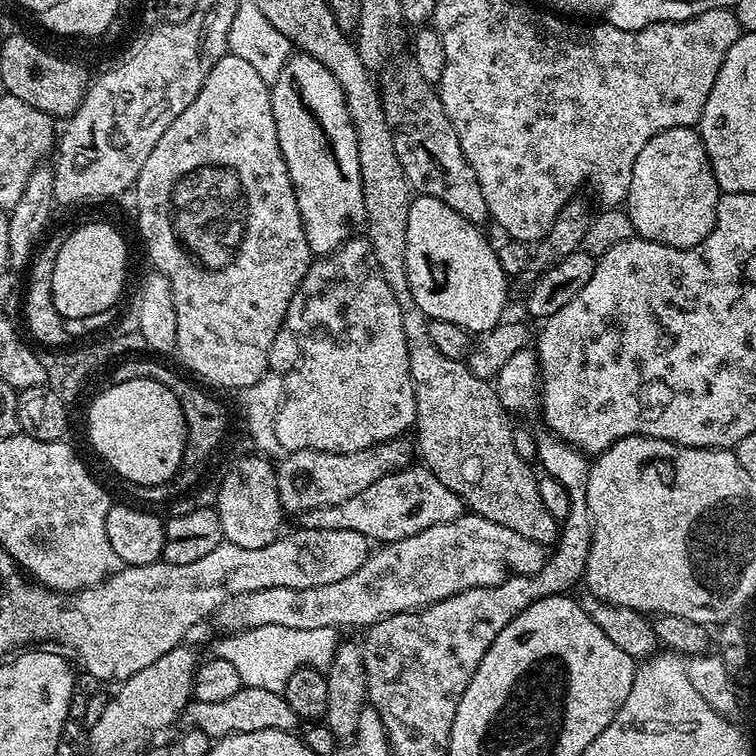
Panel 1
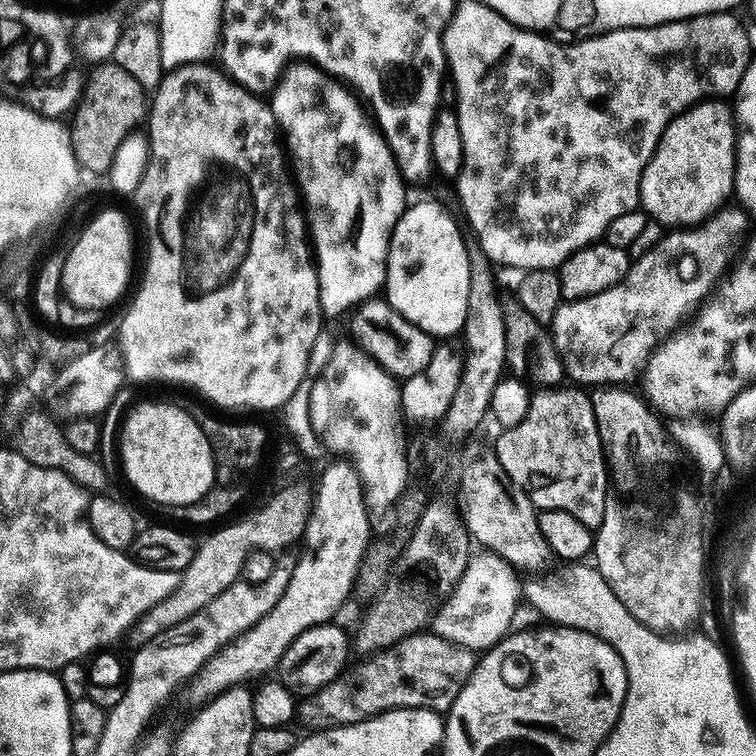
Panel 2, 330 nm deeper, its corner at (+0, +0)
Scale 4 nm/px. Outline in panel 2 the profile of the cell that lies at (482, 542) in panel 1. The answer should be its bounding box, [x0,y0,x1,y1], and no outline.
[430,550,520,650]

